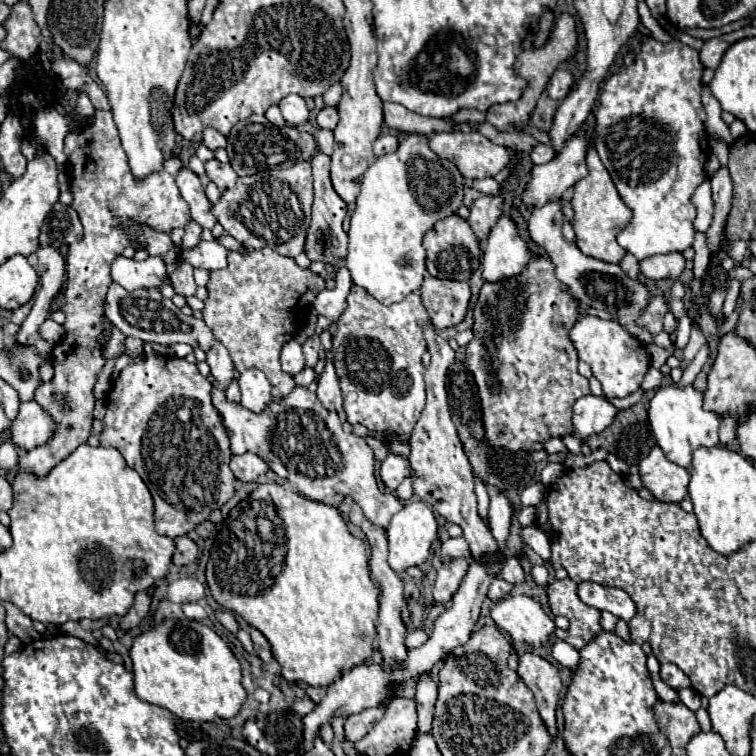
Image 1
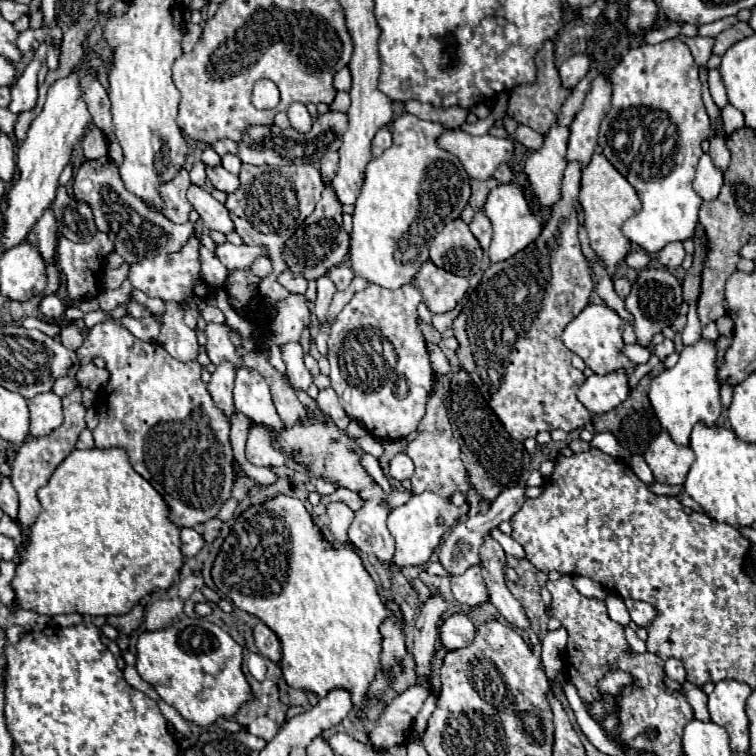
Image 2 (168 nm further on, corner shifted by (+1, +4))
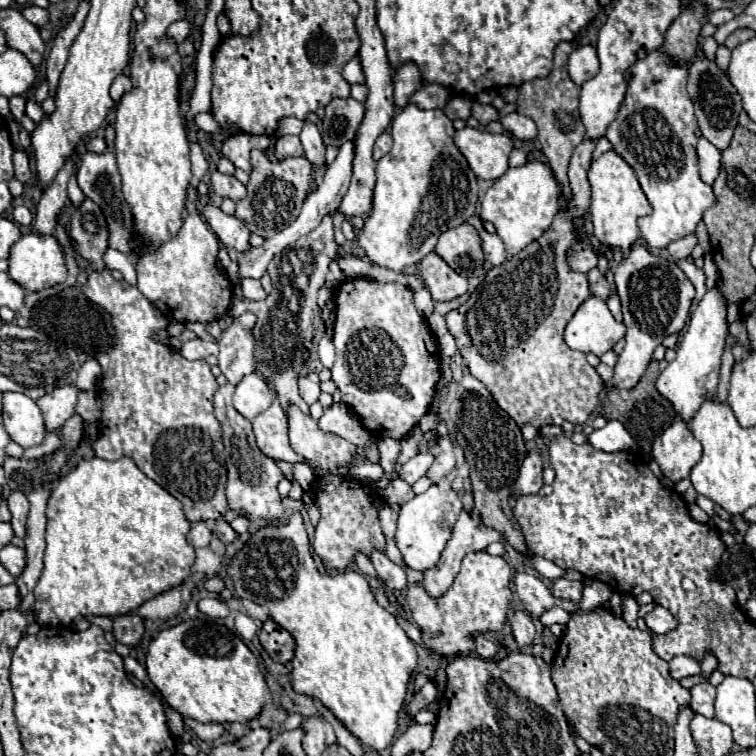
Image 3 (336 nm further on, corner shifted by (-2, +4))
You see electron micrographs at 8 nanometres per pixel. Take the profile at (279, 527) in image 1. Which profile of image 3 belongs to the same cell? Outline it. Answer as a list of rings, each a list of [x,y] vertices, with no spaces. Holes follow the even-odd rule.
[[[294,513],[286,527],[270,525],[252,535],[242,551],[232,559],[228,575],[234,581],[238,597],[268,607],[270,617],[296,639],[292,659],[294,691],[320,699],[366,747],[376,751],[388,749],[398,729],[398,715],[404,709],[408,681],[416,671],[418,655],[414,643],[396,623],[394,615],[376,603],[364,575],[358,571],[344,571],[336,577],[322,575],[312,559],[310,541],[300,513]]]

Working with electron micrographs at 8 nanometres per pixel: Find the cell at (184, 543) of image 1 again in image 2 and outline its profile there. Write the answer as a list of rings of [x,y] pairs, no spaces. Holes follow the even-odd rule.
[[[181,529],[181,551],[185,557],[195,557],[203,547],[203,537],[195,529]]]

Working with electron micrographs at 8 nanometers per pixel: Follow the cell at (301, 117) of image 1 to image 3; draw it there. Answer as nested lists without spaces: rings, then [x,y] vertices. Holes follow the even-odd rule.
[[[306,123],[302,133],[300,133],[300,141],[302,141],[302,147],[304,147],[304,157],[314,165],[314,167],[322,167],[326,165],[326,159],[324,159],[324,153],[326,153],[326,147],[324,147],[324,141],[320,137],[320,131],[314,123]]]

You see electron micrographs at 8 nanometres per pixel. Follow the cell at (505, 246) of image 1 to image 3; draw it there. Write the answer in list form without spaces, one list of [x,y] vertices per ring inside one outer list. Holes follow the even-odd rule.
[[[530,161],[520,167],[510,167],[494,185],[486,191],[480,203],[480,217],[490,221],[498,229],[498,237],[510,255],[518,255],[526,245],[540,239],[550,229],[558,207],[560,187],[552,173],[552,167],[542,161]]]

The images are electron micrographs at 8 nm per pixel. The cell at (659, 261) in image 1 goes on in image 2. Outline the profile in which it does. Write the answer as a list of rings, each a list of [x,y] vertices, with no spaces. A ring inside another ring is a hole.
[[[673,241],[669,245],[665,245],[659,253],[657,253],[657,261],[667,267],[669,271],[677,269],[681,263],[683,263],[683,257],[685,257],[685,249],[681,245],[681,241]]]

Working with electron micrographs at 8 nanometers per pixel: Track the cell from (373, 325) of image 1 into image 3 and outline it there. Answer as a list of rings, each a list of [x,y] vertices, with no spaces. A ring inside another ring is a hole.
[[[350,279],[338,285],[334,295],[334,345],[336,361],[332,381],[342,391],[344,403],[360,417],[374,437],[402,439],[430,411],[436,383],[440,381],[440,351],[426,319],[416,311],[412,291],[402,283],[378,283]]]

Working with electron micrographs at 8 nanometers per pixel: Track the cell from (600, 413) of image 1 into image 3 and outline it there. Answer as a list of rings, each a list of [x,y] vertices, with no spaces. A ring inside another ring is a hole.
[[[636,243],[616,267],[614,283],[624,313],[626,345],[614,367],[614,377],[606,383],[606,387],[630,389],[644,375],[648,363],[652,361],[652,351],[664,341],[664,337],[682,331],[690,313],[690,303],[694,299],[694,285],[688,281],[676,261],[654,255],[640,243]]]

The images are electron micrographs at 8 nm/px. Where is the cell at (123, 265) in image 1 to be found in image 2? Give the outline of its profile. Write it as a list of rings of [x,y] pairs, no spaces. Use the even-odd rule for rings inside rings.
[[[193,237],[179,253],[157,255],[157,257],[141,259],[141,261],[133,263],[129,269],[129,281],[131,281],[133,289],[139,289],[149,297],[159,297],[163,301],[179,301],[179,303],[187,297],[193,297],[193,295],[207,297],[209,293],[213,293],[213,289],[207,287],[201,279],[197,247],[199,247],[199,241],[197,241],[197,237]]]

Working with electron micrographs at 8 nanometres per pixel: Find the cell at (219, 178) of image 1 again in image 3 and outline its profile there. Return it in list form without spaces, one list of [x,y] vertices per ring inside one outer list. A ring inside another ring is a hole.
[[[214,171],[212,173],[212,181],[210,181],[212,189],[216,195],[220,197],[228,197],[232,201],[240,201],[244,199],[246,195],[246,187],[236,179],[236,177],[230,177],[230,175],[224,175],[220,171]]]

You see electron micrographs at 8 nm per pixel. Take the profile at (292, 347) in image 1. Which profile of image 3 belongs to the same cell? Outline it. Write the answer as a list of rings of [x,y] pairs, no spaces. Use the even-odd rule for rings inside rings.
[[[302,377],[302,379],[300,379],[300,395],[302,395],[302,399],[304,399],[308,405],[316,403],[318,397],[320,397],[320,385],[314,385],[314,383],[310,383],[306,377]]]

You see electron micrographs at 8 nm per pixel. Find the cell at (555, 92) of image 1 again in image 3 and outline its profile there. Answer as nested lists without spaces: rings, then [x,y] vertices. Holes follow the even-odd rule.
[[[592,45],[576,47],[568,59],[568,73],[576,85],[582,85],[584,81],[592,79],[600,69],[600,61],[596,55],[596,49]]]

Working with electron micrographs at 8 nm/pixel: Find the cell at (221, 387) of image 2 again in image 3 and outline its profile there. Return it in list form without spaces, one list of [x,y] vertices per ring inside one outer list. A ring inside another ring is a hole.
[[[230,383],[226,387],[220,387],[214,395],[214,411],[222,425],[224,459],[226,459],[226,469],[228,469],[228,481],[226,481],[228,507],[236,513],[246,515],[248,519],[264,519],[268,523],[274,523],[276,519],[284,515],[282,499],[276,489],[280,479],[284,479],[284,473],[280,471],[274,459],[268,459],[256,447],[252,423],[232,407],[232,395],[234,395],[234,385]]]

